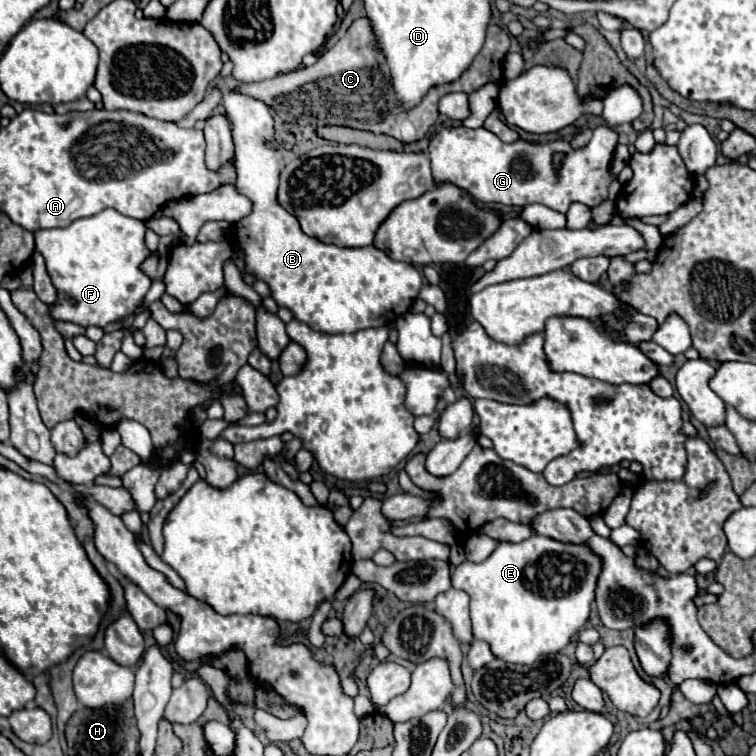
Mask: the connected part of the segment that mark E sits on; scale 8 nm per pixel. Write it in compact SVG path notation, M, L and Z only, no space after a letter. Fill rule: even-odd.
M531 534L519 544L501 542L485 562L461 562L451 574L451 584L471 596L477 640L485 640L491 652L505 662L533 664L539 656L561 652L571 636L587 624L599 574L601 558L589 546ZM559 574L565 576L565 590L551 590L549 584Z

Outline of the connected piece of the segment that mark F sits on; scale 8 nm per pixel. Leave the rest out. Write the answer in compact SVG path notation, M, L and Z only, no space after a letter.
M113 208L79 218L67 228L35 230L35 250L43 256L47 272L59 292L57 304L51 306L51 316L81 326L105 328L133 314L151 286L151 280L139 270L139 264L149 256L143 242L145 230L145 222L127 218Z

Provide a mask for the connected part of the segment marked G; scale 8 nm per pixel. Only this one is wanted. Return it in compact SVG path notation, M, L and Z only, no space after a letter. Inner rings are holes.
M605 124L595 128L589 144L583 148L573 148L565 140L555 140L549 144L515 140L505 144L485 128L469 130L457 126L437 132L431 138L427 152L431 156L433 178L437 184L451 182L485 204L499 202L507 206L527 206L537 202L565 214L573 202L595 208L609 198L609 184L615 180L611 162L617 144L617 132ZM557 152L565 154L559 166L553 164L553 154Z

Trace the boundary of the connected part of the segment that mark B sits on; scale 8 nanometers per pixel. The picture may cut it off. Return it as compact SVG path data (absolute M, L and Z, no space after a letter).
M227 90L223 94L223 106L227 110L227 118L233 124L235 166L237 166L235 186L253 202L253 212L247 218L239 220L233 228L235 242L245 250L245 272L253 272L259 280L265 280L279 306L289 308L297 320L309 324L313 330L319 332L339 334L393 324L401 314L409 312L423 284L423 278L413 268L413 264L391 260L383 250L377 250L375 246L341 248L307 236L301 230L297 218L277 204L279 172L285 166L285 154L281 150L271 148L273 116L269 106L265 106L265 102L257 102L257 98L249 98L249 94L237 94L237 90Z

